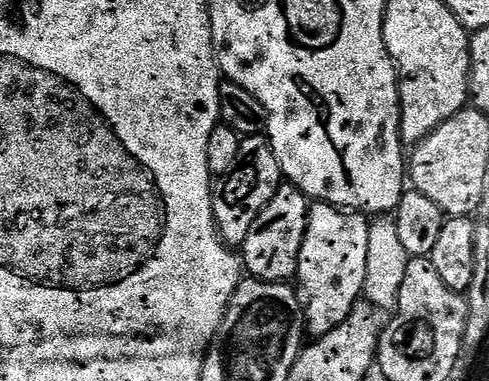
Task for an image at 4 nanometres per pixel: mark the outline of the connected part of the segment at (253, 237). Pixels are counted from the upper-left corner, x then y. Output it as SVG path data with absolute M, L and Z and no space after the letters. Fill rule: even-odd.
M288 182L282 183L275 198L271 198L271 202L263 206L259 218L251 222L251 230L247 230L247 238L241 243L239 249L244 271L252 279L284 284L296 277L299 250L303 250L303 238L307 234L310 207L309 197Z

